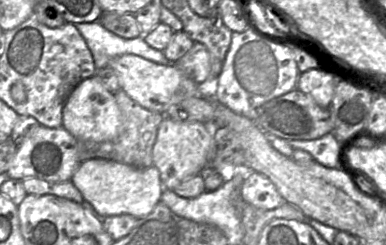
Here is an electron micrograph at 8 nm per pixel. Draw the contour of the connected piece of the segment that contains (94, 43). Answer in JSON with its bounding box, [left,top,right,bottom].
[75,21,171,69]

